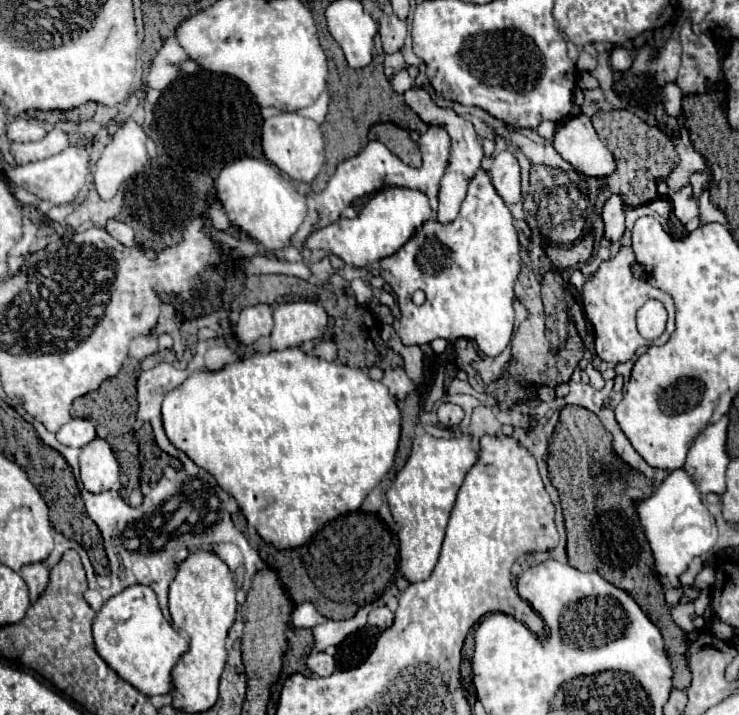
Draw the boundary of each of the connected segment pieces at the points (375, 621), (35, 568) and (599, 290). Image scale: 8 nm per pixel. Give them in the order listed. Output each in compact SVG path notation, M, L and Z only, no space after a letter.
M380 606L380 608L374 608L368 616L368 626L376 626L380 630L386 630L392 626L392 620L394 620L394 614L386 608L386 606Z
M38 562L38 564L28 564L28 566L24 566L18 574L24 578L24 582L26 582L28 588L30 588L30 600L36 602L36 600L44 594L44 588L48 586L50 570L46 568L46 564Z
M622 246L614 258L600 262L598 270L584 284L584 290L582 290L584 314L596 330L596 354L604 362L618 364L618 362L630 360L636 354L636 350L640 348L640 332L636 328L636 312L642 308L642 304L648 298L658 298L662 304L666 304L666 310L668 310L670 318L668 318L664 334L658 340L642 338L642 346L662 346L662 344L668 342L668 338L674 332L674 302L672 302L672 298L666 292L662 292L658 288L652 288L648 282L638 280L632 274L632 264L634 262L636 262L636 256L632 252L632 246Z

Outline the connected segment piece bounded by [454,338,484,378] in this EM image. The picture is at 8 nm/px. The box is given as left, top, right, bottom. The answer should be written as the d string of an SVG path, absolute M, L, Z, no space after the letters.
M458 338L454 346L456 346L456 362L458 362L458 368L460 370L466 370L468 376L474 378L476 372L472 370L472 362L484 360L484 354L480 354L468 338Z

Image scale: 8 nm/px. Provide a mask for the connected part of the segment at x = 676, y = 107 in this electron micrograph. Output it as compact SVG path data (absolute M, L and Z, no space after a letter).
M666 82L660 92L662 92L662 104L666 108L666 114L678 116L682 112L682 106L680 106L680 102L682 102L682 90L674 82Z

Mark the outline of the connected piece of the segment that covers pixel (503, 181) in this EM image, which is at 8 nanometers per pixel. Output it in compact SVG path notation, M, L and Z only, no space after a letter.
M504 150L496 154L494 164L490 168L490 178L496 192L508 206L520 202L520 166L512 152Z

